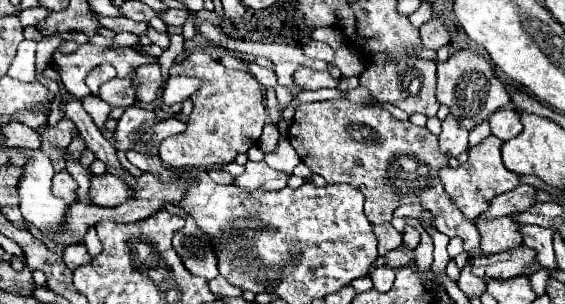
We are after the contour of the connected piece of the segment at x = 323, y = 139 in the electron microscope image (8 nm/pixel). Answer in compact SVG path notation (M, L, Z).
M339 99L339 101L315 101L315 103L299 103L299 105L297 105L295 117L293 117L291 127L289 127L289 131L287 131L287 139L289 139L289 143L293 145L293 149L297 151L297 155L301 157L301 161L303 161L313 173L325 177L327 183L349 183L349 185L357 187L357 189L365 195L365 215L367 215L367 219L369 219L371 225L389 223L391 217L393 217L393 211L395 211L399 205L415 203L415 205L425 207L425 209L431 213L431 221L435 223L437 231L445 233L447 237L461 237L461 239L465 241L465 251L467 251L469 257L481 257L481 255L485 255L485 253L479 251L479 233L477 233L477 227L473 225L471 219L467 219L467 217L461 213L461 209L457 209L457 205L453 205L453 201L449 201L449 195L445 193L445 189L443 189L443 185L441 185L439 169L449 163L449 157L445 157L445 153L439 151L437 137L435 137L433 133L429 133L425 127L417 127L417 125L413 125L411 121L399 121L399 119L395 119L387 109L377 107L377 105L357 105L357 103L351 103L351 101L347 101L347 99Z

